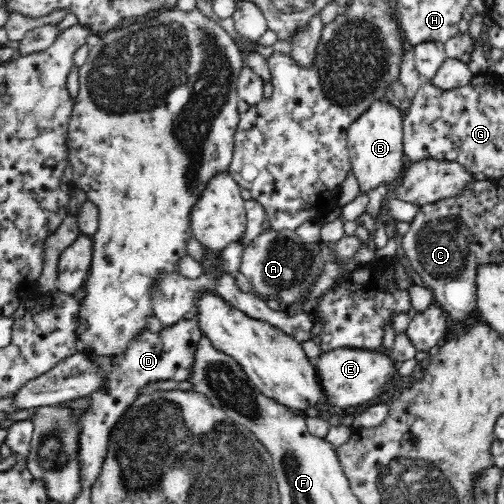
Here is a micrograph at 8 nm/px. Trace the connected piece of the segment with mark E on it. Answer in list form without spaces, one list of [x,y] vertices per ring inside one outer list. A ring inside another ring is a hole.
[[[343,348],[324,351],[316,362],[316,369],[319,370],[320,381],[323,382],[324,393],[327,394],[326,404],[348,408],[378,398],[386,390],[386,384],[398,374],[399,362],[383,349],[375,351]]]

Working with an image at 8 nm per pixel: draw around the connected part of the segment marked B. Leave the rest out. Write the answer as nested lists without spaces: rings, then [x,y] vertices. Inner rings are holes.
[[[387,100],[375,102],[348,128],[347,148],[352,174],[356,176],[362,194],[372,192],[382,184],[392,184],[405,172],[403,124],[397,107]]]

